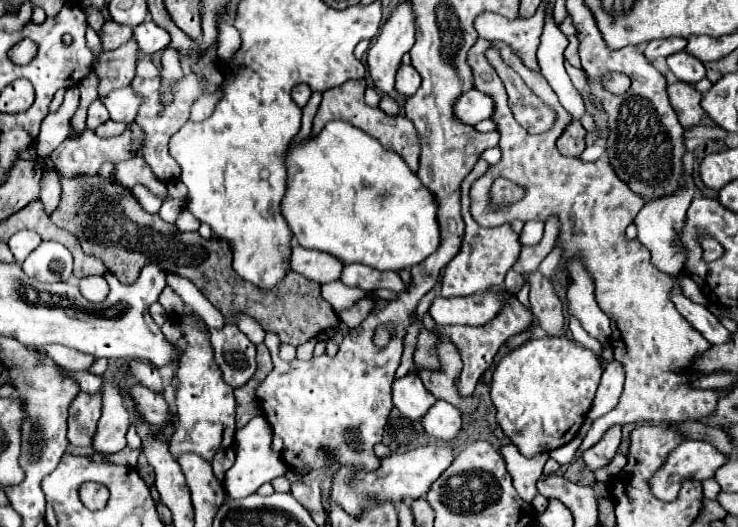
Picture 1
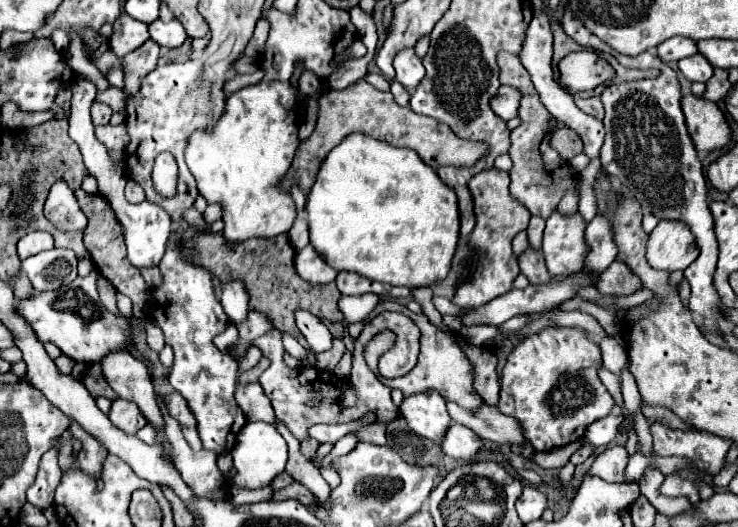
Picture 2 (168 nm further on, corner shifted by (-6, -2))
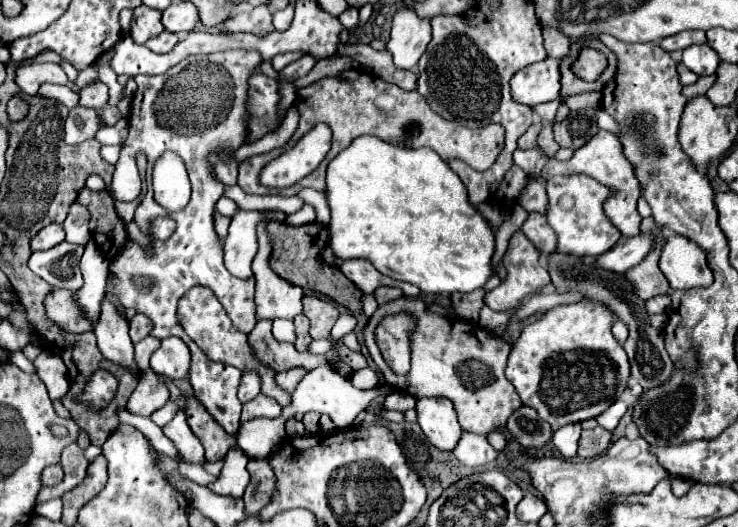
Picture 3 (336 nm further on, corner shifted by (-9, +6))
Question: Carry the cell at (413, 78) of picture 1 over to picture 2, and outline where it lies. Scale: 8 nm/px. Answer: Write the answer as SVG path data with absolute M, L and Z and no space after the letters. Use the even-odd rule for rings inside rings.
M403 50L395 56L393 62L395 70L397 70L397 82L401 82L407 90L417 88L419 80L425 76L425 68L421 64L421 60L415 56L413 50Z

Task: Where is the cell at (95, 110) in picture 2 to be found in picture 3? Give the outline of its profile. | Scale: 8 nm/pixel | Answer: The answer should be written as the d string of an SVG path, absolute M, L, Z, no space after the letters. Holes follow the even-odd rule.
M94 80L92 84L80 88L80 106L102 110L106 102L108 102L108 88L100 80Z

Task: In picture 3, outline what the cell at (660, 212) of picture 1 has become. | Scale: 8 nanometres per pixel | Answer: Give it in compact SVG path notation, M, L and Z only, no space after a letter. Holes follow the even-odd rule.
M680 234L666 240L660 256L660 270L668 276L672 290L690 290L712 284L712 270L706 264L706 252Z

